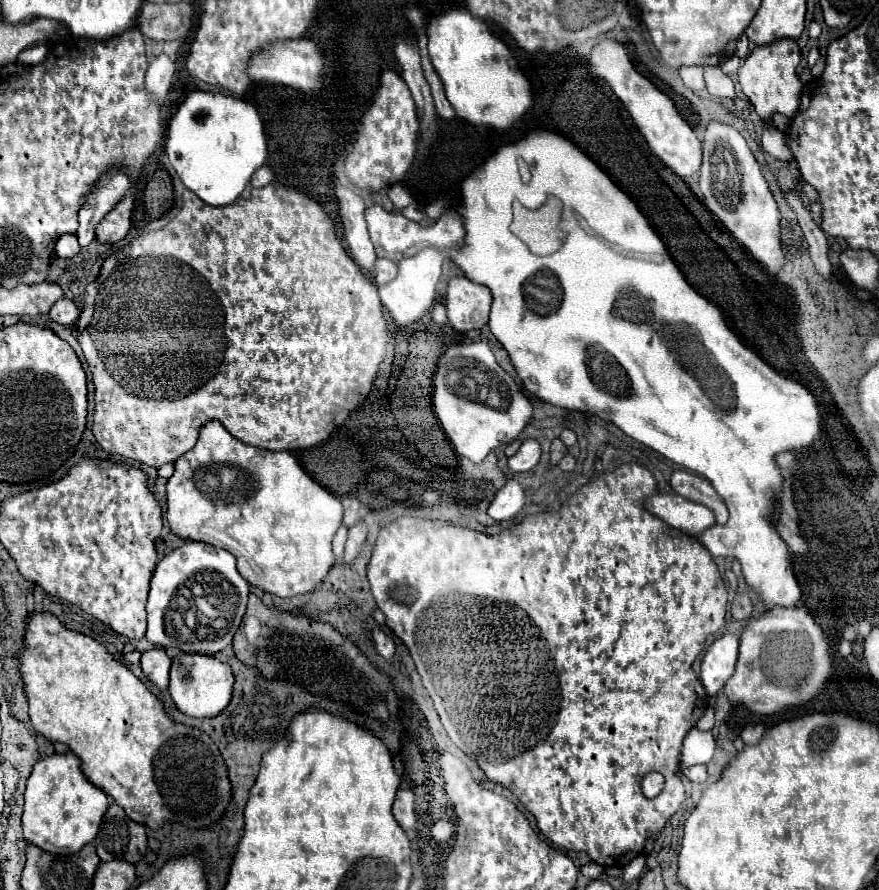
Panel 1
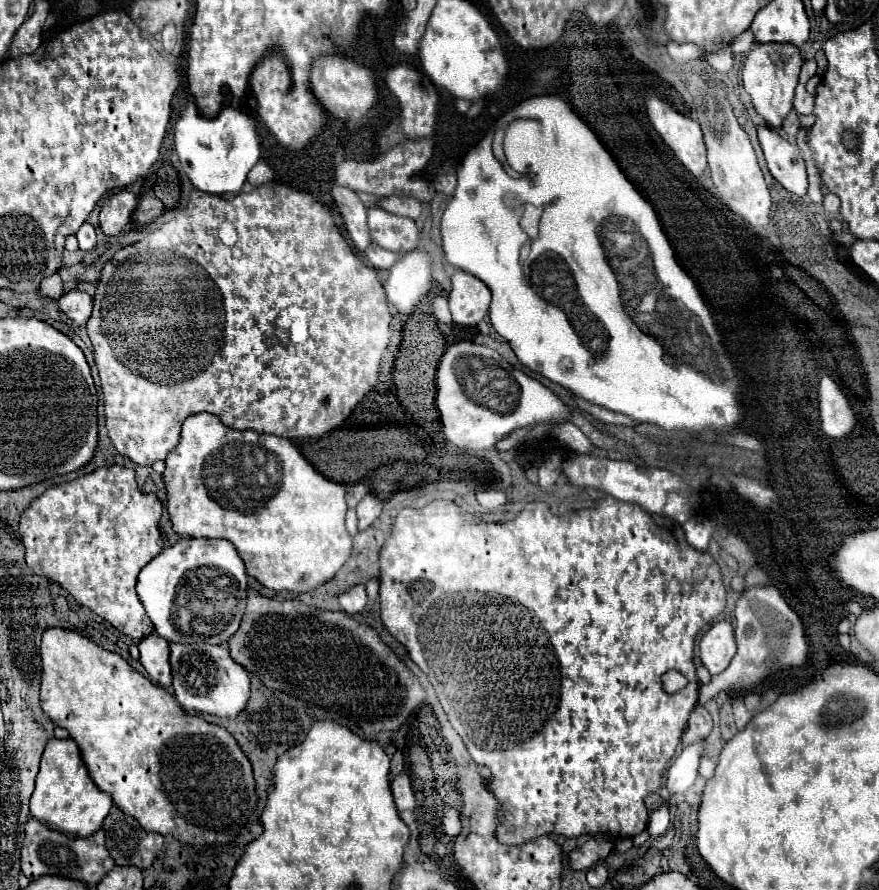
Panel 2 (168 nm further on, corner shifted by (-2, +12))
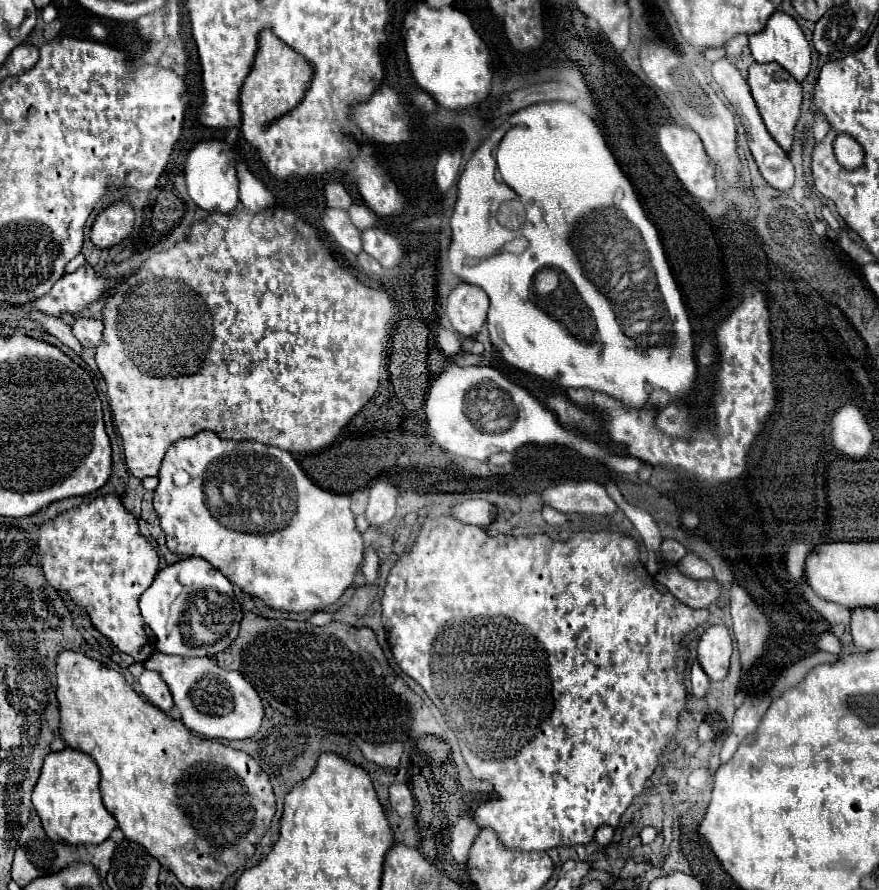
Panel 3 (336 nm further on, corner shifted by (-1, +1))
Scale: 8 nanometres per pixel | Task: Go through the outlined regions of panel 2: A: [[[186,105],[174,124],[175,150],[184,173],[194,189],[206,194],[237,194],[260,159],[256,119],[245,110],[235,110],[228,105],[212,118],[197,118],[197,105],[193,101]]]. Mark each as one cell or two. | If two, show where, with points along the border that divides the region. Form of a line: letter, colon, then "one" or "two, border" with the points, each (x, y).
A: one

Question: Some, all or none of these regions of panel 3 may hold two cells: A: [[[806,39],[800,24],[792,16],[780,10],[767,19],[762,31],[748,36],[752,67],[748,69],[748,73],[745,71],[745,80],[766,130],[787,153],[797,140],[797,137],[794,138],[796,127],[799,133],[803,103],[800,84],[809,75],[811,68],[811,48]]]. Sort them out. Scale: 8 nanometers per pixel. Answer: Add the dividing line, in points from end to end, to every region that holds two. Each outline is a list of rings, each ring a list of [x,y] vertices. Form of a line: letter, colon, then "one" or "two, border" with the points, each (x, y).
A: two, border (752, 61), (778, 62), (801, 82)

